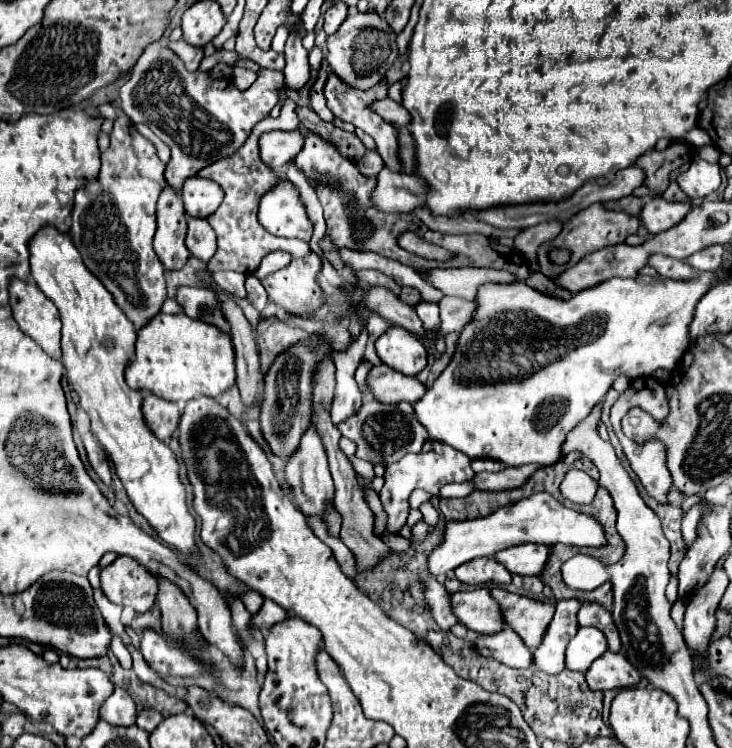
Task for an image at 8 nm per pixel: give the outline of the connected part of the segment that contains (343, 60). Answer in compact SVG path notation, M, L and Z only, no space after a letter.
M351 13L337 33L327 37L327 61L333 73L353 85L353 89L371 89L385 73L393 67L397 59L397 43L393 29L375 13Z

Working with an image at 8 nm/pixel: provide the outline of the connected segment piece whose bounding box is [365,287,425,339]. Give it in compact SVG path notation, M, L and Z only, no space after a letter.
M371 287L367 291L367 295L365 295L365 303L379 317L389 319L393 325L401 325L403 329L407 329L409 333L413 333L417 339L423 339L425 329L423 329L423 323L421 323L419 315L415 313L415 309L409 307L409 305L405 305L399 297L395 297L387 289Z

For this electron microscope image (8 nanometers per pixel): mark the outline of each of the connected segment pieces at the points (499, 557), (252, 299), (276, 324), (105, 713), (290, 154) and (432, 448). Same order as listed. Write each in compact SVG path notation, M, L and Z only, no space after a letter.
M519 545L517 549L503 549L493 555L495 561L501 561L511 573L519 575L537 575L543 571L547 561L547 545Z
M249 275L245 287L247 287L247 301L249 301L251 305L255 305L259 311L265 309L267 297L265 297L265 289L263 289L263 285L259 283L259 279L253 277L253 275Z
M267 317L261 319L257 325L257 347L261 355L261 365L263 371L267 371L273 363L273 359L287 349L287 345L293 345L293 341L301 341L309 337L305 331L291 327L289 323L277 319L277 317Z
M115 689L113 695L103 703L101 707L101 719L105 719L111 725L129 727L137 719L137 705L133 697L125 689Z
M269 131L259 139L261 159L277 173L285 169L305 145L305 137L301 131Z
M427 441L419 453L409 453L403 459L399 459L397 463L387 465L387 469L385 469L385 485L381 489L381 503L383 503L383 509L389 515L387 529L391 533L397 533L399 527L405 525L407 515L409 515L407 497L409 497L409 493L413 489L419 487L419 489L435 489L435 491L439 491L439 487L445 485L445 483L469 481L473 477L473 471L471 471L469 463L471 463L471 459L465 457L465 453L453 449L453 447L445 445L445 443L439 443L439 441Z

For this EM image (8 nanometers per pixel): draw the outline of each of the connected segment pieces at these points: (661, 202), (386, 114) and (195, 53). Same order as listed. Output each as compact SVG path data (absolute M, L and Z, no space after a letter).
M657 197L641 209L639 217L643 221L643 227L655 235L677 225L689 213L689 209L689 203L669 203L663 197Z
M389 97L377 101L377 103L373 105L373 109L375 109L387 123L393 123L393 125L399 125L399 127L405 127L405 125L409 125L409 121L411 121L409 111L407 111L401 103L397 103L397 101L389 99Z
M183 39L177 41L177 43L169 43L169 47L171 47L173 53L177 53L177 57L181 57L181 61L185 63L185 67L187 67L189 71L197 71L199 63L201 63L201 59L203 59L203 49L193 47L193 45L185 43Z

